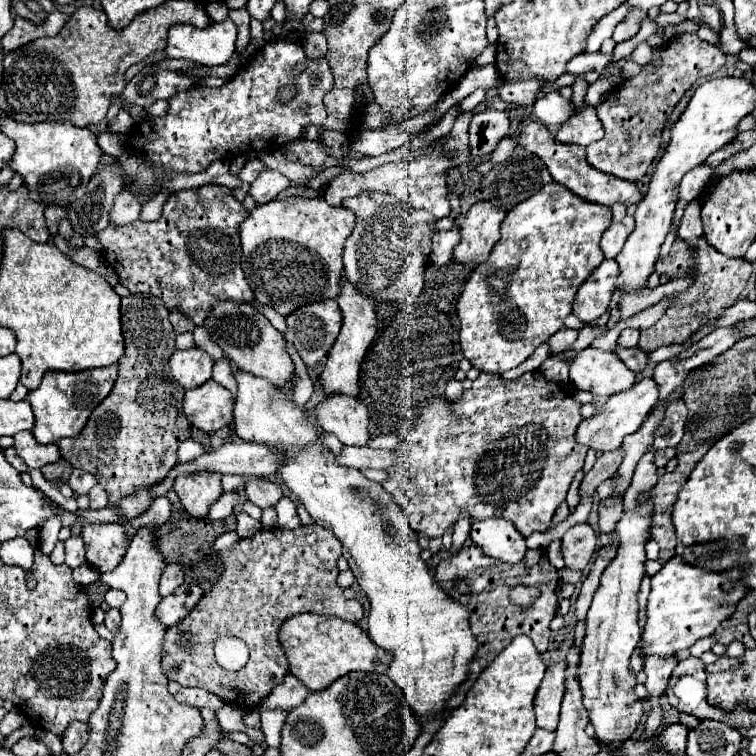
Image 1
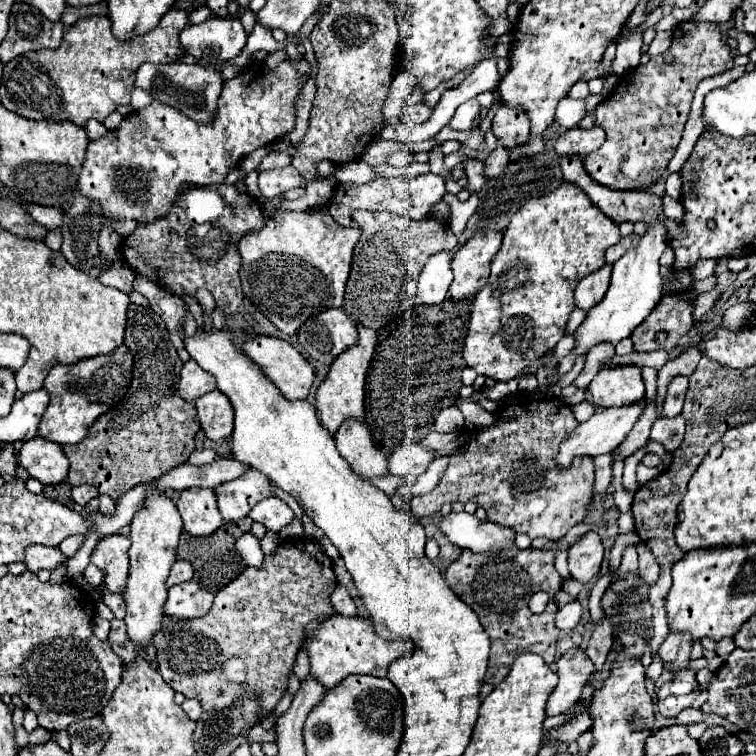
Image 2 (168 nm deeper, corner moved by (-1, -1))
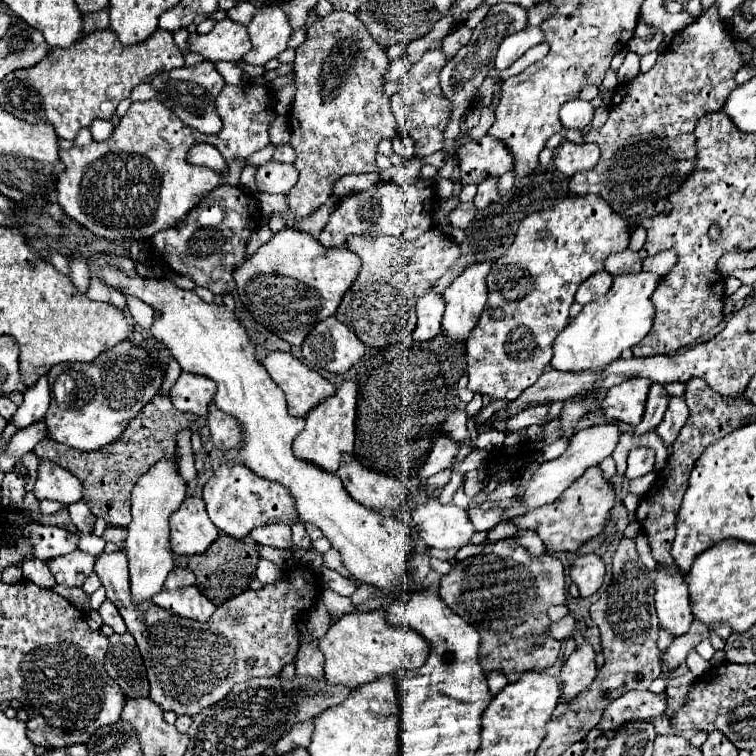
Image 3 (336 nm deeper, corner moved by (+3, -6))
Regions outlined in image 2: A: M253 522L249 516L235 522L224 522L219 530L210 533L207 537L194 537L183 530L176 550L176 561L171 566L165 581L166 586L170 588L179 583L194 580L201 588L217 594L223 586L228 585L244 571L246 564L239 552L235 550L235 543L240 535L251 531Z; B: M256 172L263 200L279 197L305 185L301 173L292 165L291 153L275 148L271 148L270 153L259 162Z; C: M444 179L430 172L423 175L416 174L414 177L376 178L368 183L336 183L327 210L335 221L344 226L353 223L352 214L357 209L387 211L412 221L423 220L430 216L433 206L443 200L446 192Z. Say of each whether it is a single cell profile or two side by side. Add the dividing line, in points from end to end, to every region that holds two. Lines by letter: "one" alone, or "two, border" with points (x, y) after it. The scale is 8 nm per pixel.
A: two, border (176, 560), (184, 559), (188, 562), (193, 572), (192, 579)
B: two, border (291, 164), (274, 168), (258, 172)
C: one

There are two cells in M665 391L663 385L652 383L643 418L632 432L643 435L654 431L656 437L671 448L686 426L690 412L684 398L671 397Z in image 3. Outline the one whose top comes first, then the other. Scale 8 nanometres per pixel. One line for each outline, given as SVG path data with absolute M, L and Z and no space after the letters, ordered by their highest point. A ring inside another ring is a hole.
M652 383L643 418L640 424L634 426L632 429L632 432L636 435L643 435L646 432L655 431L655 428L662 422L670 398L672 398L665 391L663 385Z
M670 398L663 420L655 428L656 437L663 441L666 447L671 448L675 439L679 437L683 426L686 426L689 414L689 408L684 398Z

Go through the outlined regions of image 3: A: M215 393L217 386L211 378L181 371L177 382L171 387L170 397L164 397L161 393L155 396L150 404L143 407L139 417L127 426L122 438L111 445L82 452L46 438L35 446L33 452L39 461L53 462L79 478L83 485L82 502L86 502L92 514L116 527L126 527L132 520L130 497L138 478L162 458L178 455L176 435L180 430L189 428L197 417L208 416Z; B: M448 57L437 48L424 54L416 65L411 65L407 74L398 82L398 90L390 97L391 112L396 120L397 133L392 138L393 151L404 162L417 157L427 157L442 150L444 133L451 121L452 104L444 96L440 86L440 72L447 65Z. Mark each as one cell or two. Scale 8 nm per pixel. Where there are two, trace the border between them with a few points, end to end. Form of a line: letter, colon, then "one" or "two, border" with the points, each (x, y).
A: two, border (170, 397), (170, 401), (177, 409), (198, 416)
B: two, border (398, 133), (407, 137), (413, 143), (413, 151), (416, 155)

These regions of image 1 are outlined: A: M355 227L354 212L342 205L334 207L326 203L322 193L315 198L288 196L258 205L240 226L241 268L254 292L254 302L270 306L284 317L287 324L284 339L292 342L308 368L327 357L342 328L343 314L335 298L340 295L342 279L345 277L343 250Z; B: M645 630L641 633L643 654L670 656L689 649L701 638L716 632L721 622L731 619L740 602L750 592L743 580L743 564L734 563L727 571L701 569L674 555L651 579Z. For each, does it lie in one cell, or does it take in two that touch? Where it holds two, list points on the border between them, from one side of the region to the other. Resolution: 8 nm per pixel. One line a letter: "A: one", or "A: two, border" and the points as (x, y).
A: two, border (334, 299), (318, 300), (303, 304), (284, 318)
B: one

